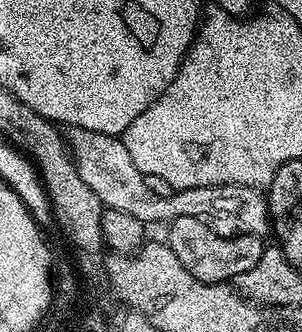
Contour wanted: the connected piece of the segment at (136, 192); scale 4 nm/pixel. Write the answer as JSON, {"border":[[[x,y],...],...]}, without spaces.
{"border":[[[68,128],[66,143],[76,163],[82,182],[98,194],[105,209],[113,208],[130,214],[145,226],[156,224],[159,220],[171,222],[176,216],[205,220],[220,236],[258,236],[267,237],[270,232],[270,213],[268,198],[261,189],[241,184],[219,184],[218,186],[198,186],[197,188],[178,188],[171,193],[172,204],[168,200],[159,200],[152,193],[149,181],[140,173],[138,166],[130,158],[123,139],[98,134],[94,130]]]}

